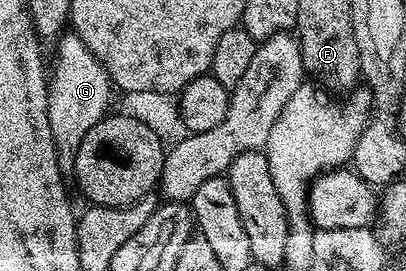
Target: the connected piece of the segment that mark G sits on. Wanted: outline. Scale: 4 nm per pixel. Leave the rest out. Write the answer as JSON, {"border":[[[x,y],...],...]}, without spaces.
{"border":[[[67,31],[58,38],[59,46],[55,49],[55,66],[49,69],[49,84],[47,87],[47,114],[49,127],[53,131],[53,143],[59,156],[59,167],[64,171],[75,168],[77,147],[81,147],[81,139],[102,117],[108,116],[111,105],[113,86],[111,77],[101,67],[101,63],[81,43],[74,31]]]}

